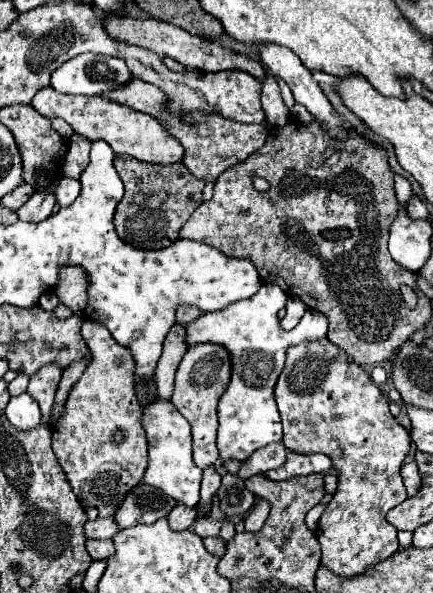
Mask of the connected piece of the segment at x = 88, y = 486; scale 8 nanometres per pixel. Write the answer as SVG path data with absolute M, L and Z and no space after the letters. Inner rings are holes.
M86 319L82 325L82 337L92 351L92 363L84 371L84 375L76 381L76 385L70 389L64 413L52 427L52 449L58 457L58 463L66 471L68 483L76 495L76 499L86 509L88 519L100 519L100 517L112 517L116 509L120 507L124 495L128 489L136 487L142 481L142 475L146 471L146 437L144 429L140 425L140 403L134 393L134 359L128 349L116 345L108 329L104 325Z

